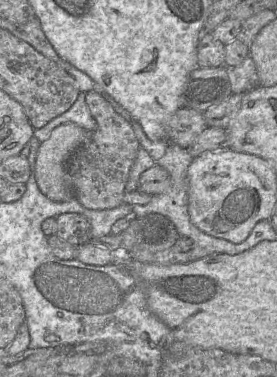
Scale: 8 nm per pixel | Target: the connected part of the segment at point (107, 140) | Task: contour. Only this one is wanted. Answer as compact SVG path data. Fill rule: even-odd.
M86 93L86 104L96 121L96 129L79 146L67 162L67 174L73 196L85 208L93 210L112 209L124 201L125 187L140 144L130 122L116 113L112 105L100 94Z

